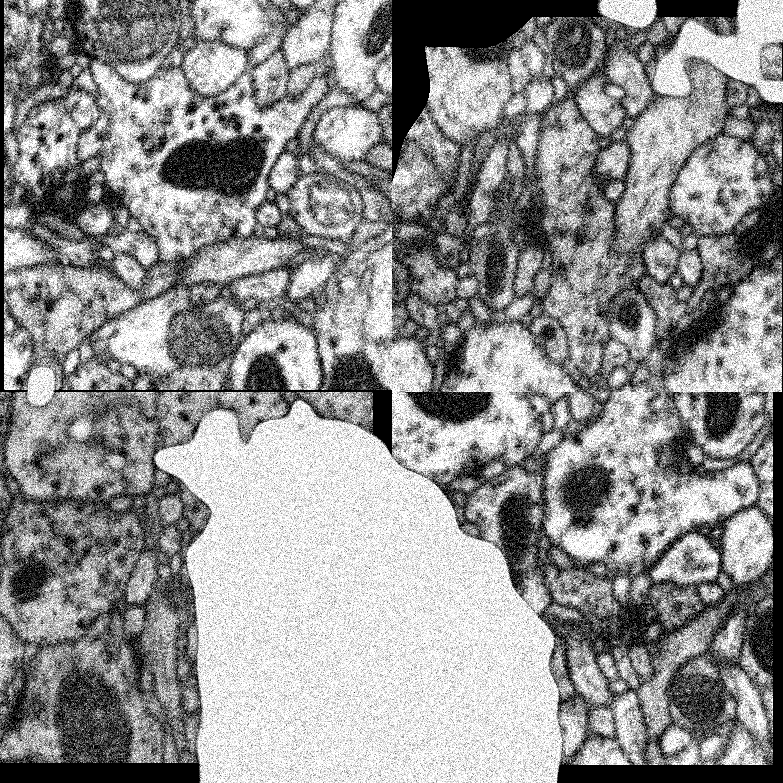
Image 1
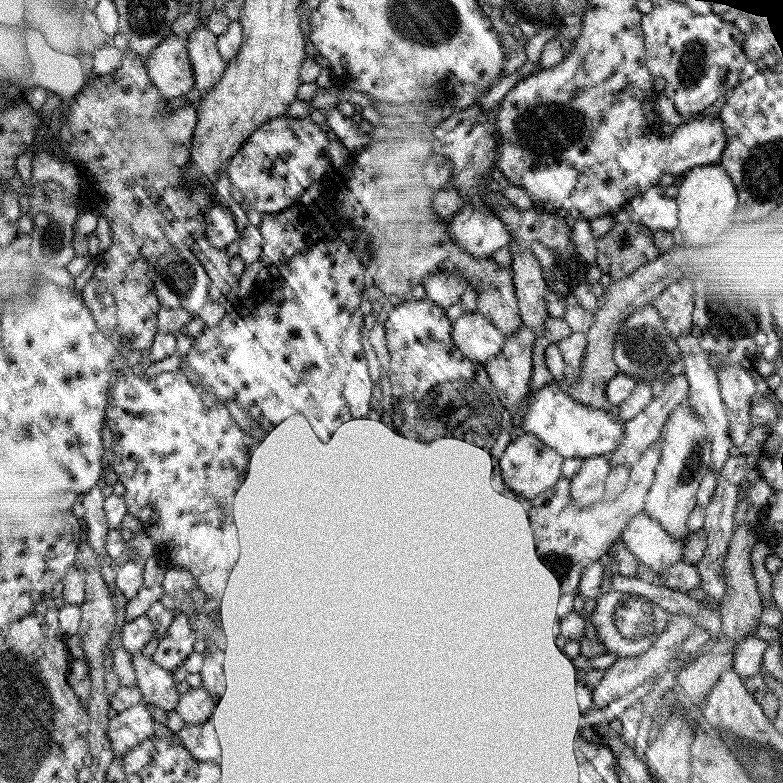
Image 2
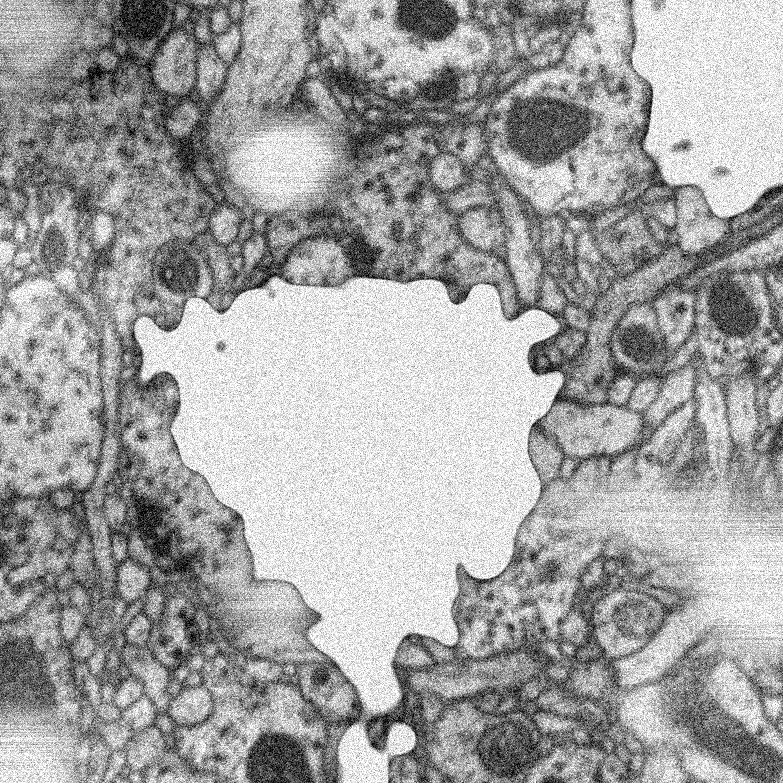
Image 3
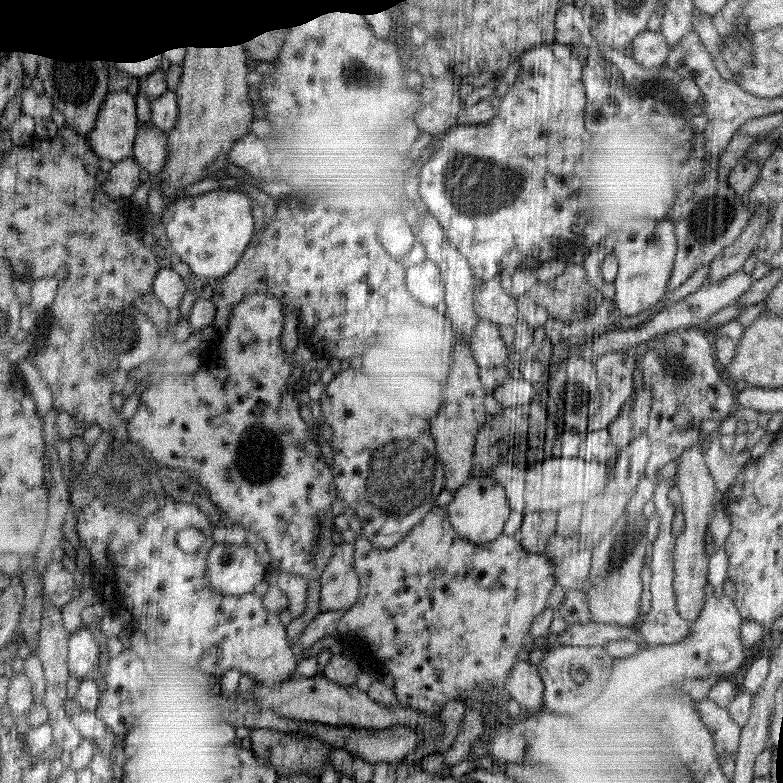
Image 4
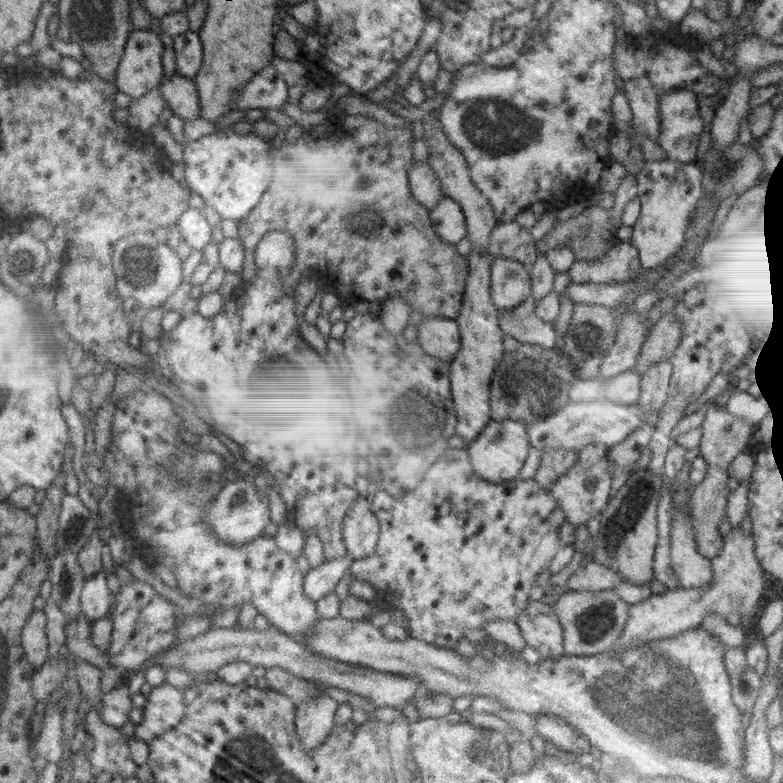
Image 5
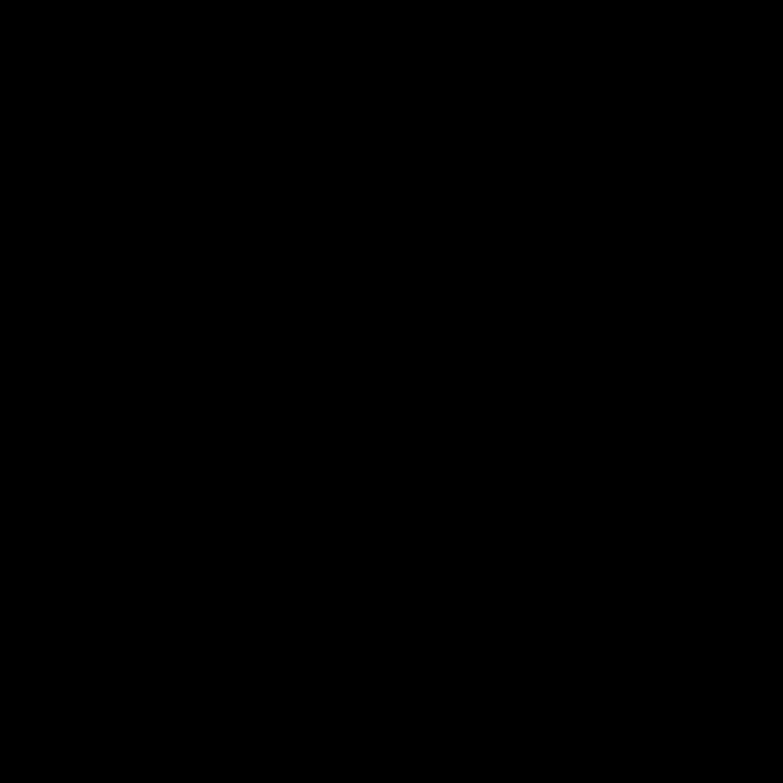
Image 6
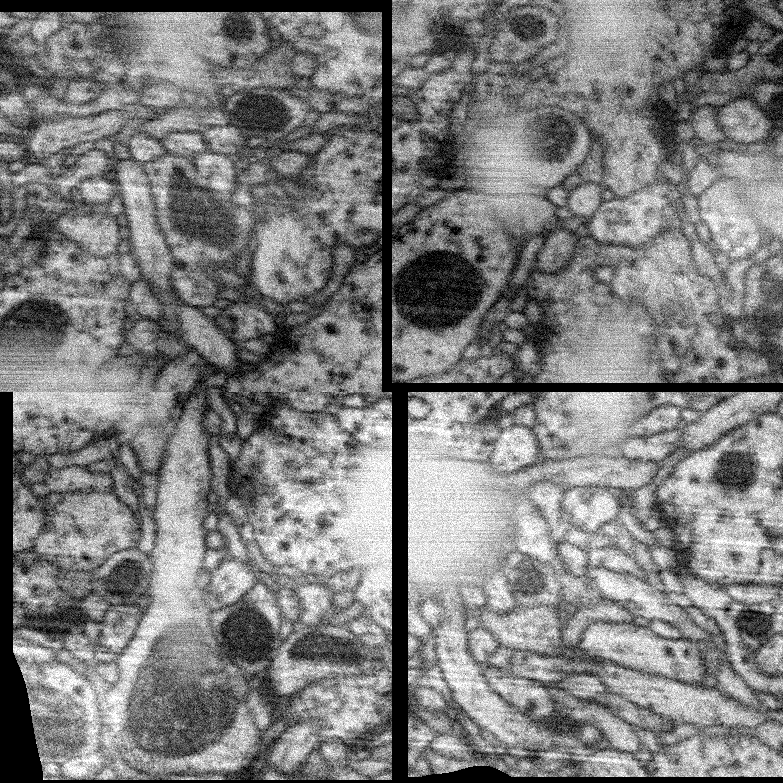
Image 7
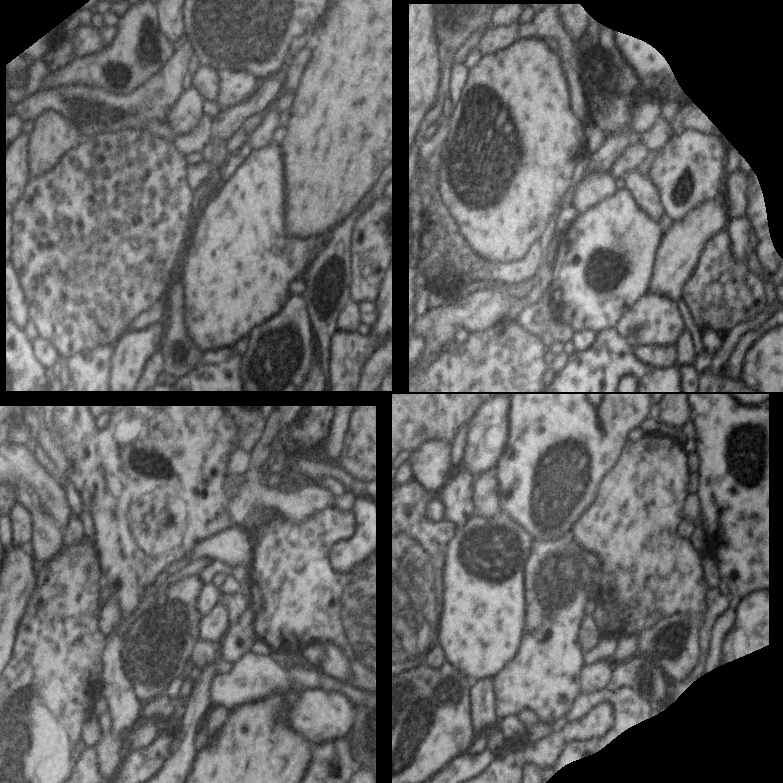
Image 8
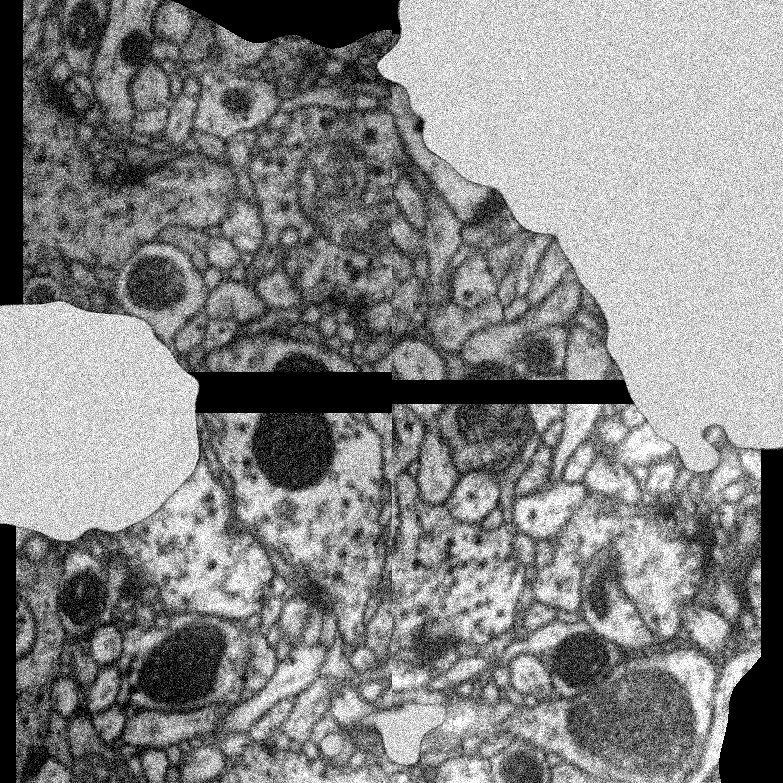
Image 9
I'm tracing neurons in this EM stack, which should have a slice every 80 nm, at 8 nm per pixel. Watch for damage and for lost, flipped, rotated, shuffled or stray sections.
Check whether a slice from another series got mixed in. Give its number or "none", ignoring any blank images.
8

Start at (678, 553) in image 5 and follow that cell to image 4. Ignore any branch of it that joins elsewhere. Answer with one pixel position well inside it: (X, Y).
(662, 626)

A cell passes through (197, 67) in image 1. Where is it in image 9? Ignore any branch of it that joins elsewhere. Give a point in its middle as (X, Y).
(474, 497)

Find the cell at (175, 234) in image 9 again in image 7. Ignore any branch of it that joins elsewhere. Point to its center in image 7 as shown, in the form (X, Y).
(590, 172)

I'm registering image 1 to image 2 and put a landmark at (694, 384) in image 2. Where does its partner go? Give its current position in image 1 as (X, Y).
(749, 729)

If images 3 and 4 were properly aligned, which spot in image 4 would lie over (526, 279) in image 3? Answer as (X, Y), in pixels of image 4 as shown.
(468, 338)

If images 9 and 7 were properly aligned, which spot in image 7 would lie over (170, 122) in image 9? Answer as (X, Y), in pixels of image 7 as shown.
(713, 147)

